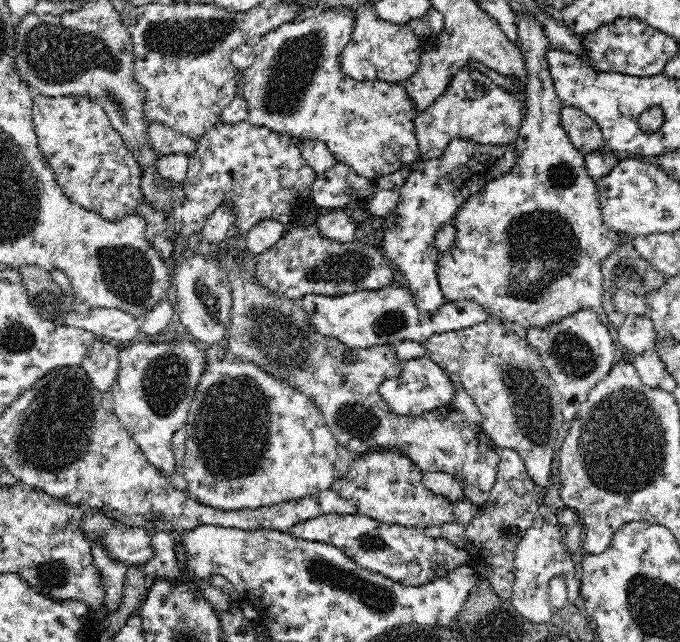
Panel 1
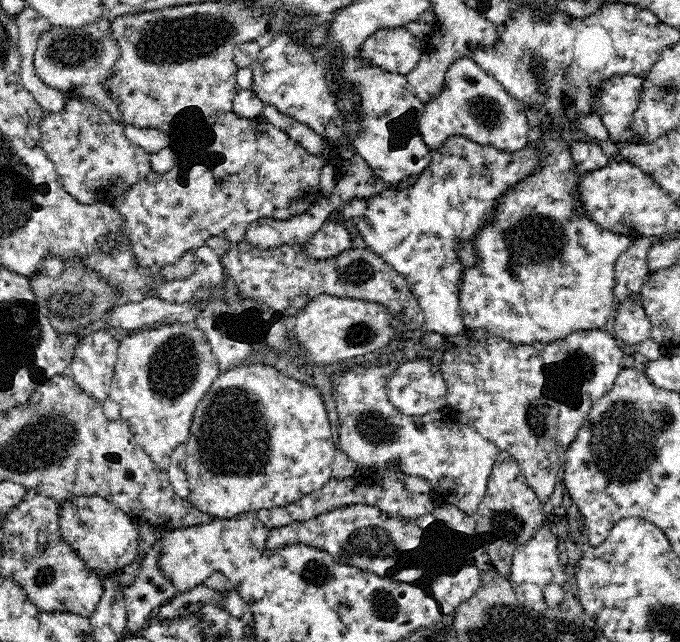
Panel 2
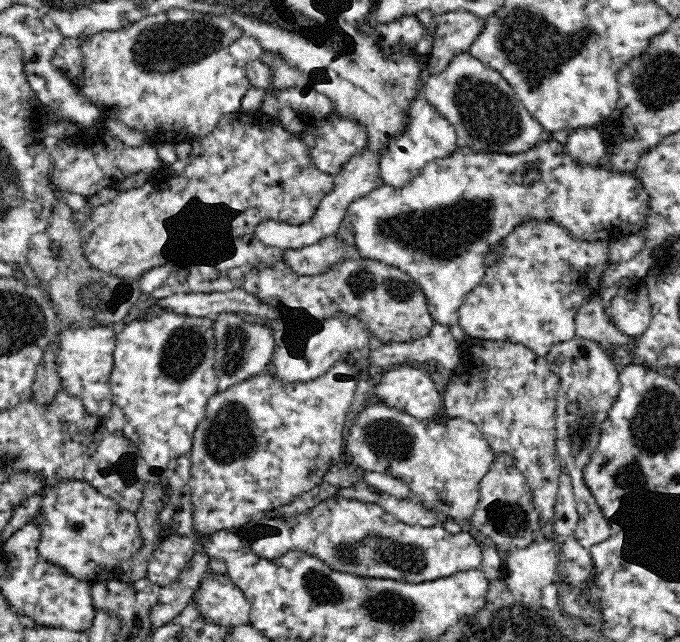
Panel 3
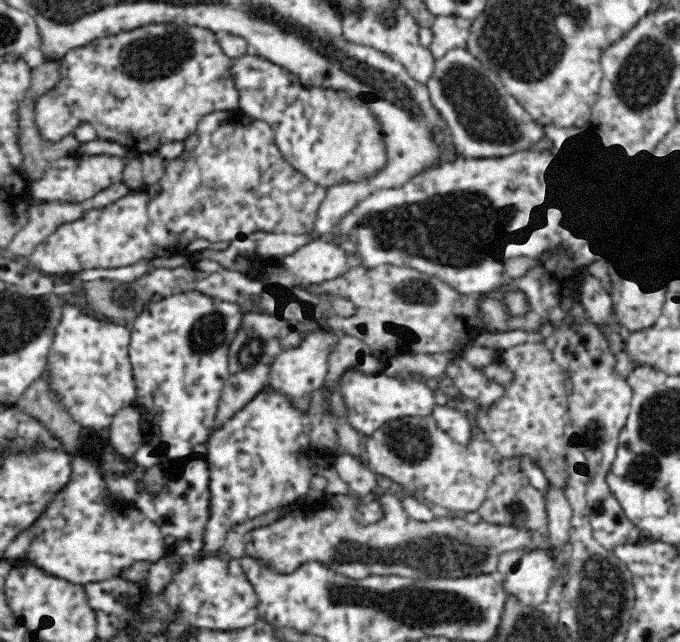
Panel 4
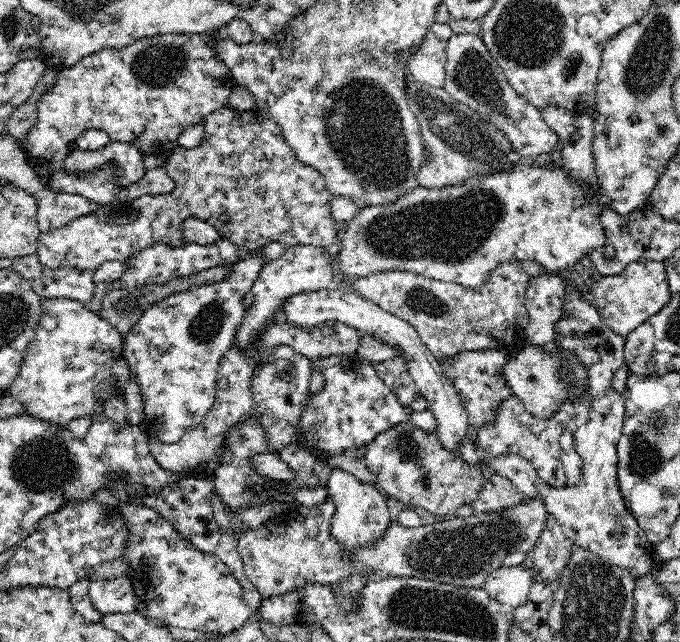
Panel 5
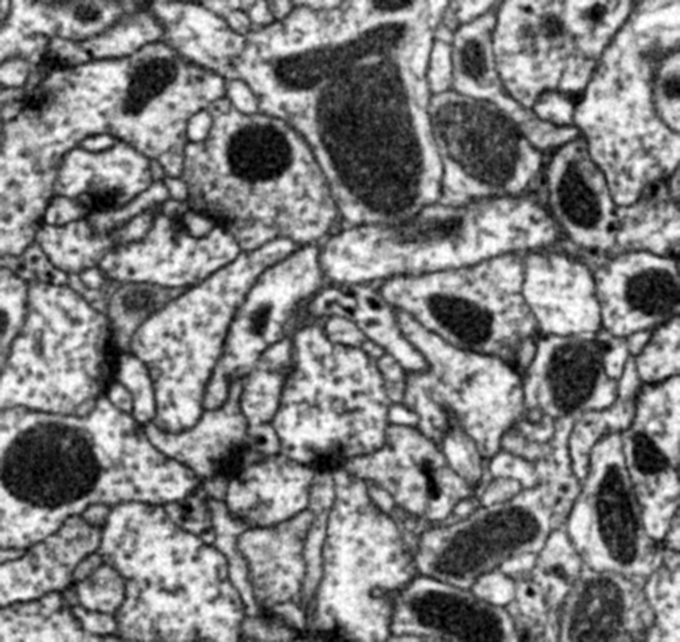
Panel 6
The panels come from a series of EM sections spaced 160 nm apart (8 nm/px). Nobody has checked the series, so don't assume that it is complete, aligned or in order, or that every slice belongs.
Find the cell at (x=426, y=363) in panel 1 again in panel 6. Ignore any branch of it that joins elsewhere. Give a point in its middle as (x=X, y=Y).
(x=334, y=405)

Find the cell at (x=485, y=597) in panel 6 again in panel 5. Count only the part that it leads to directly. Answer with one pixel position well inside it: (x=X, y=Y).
(x=510, y=585)

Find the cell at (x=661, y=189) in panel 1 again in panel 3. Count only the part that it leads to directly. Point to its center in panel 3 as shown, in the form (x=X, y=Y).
(x=437, y=229)

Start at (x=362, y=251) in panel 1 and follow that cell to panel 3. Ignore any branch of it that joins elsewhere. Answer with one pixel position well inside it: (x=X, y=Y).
(x=391, y=304)

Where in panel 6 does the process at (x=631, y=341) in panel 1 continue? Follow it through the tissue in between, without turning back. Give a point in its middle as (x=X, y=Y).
(x=638, y=291)

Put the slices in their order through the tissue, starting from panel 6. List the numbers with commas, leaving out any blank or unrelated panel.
6, 5, 4, 3, 2, 1

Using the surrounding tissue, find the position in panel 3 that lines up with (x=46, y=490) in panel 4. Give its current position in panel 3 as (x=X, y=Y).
(x=37, y=492)

